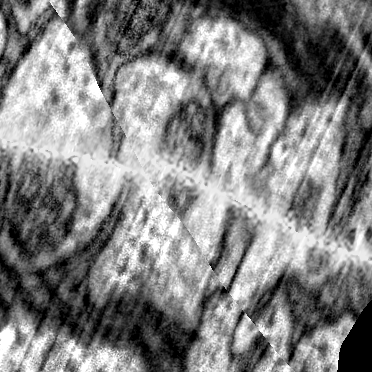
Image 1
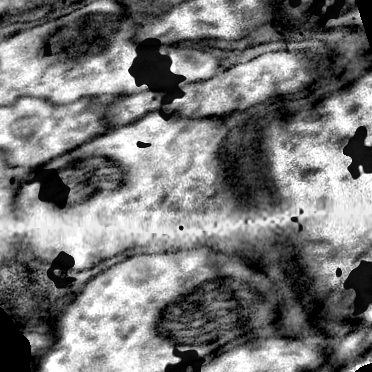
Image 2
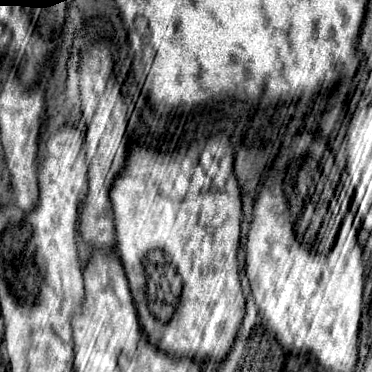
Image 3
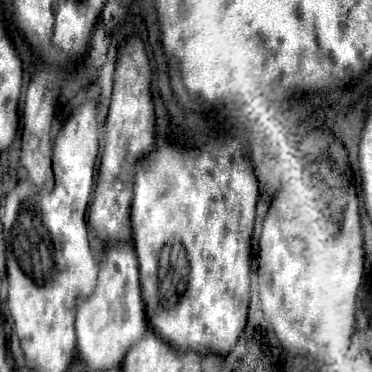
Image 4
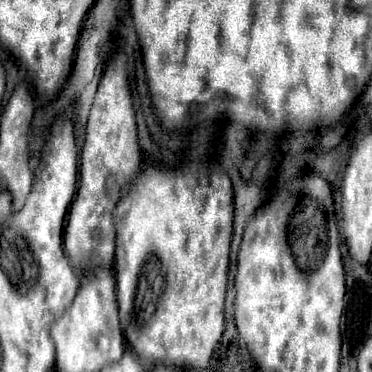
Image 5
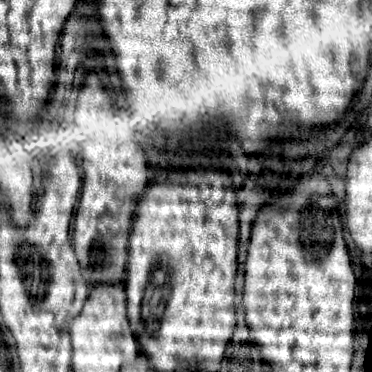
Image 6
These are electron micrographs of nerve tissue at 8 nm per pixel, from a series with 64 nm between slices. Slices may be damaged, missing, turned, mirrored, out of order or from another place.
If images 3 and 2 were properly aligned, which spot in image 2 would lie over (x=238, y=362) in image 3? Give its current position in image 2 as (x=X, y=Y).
(x=28, y=273)

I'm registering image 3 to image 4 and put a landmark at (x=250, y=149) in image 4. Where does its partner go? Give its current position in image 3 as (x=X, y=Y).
(x=227, y=163)

